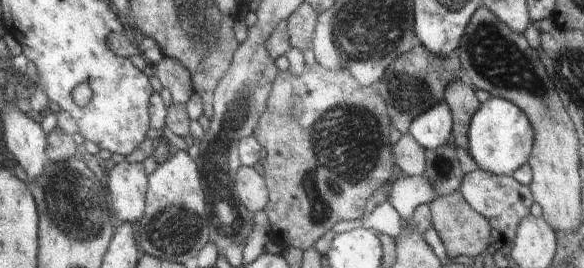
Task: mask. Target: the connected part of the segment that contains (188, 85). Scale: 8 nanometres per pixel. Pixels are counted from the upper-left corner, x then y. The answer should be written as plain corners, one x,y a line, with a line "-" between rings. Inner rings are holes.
163,55
163,58
156,63
155,73
158,75
162,87
169,89
172,101
176,104
186,104
189,98
195,93
191,74
178,59

